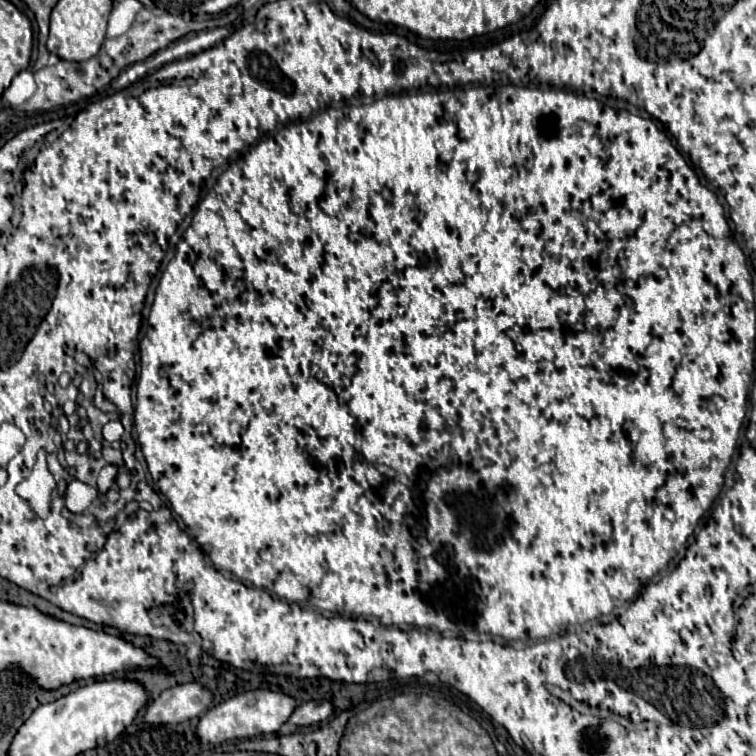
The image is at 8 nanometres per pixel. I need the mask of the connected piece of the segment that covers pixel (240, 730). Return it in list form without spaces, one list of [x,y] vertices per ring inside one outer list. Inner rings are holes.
[[[255,690],[255,692],[243,692],[237,694],[217,706],[213,706],[209,712],[205,712],[199,718],[199,724],[195,726],[195,736],[201,742],[219,744],[233,738],[251,738],[261,734],[273,734],[277,732],[289,718],[289,714],[295,710],[297,702],[281,692],[271,690]]]

